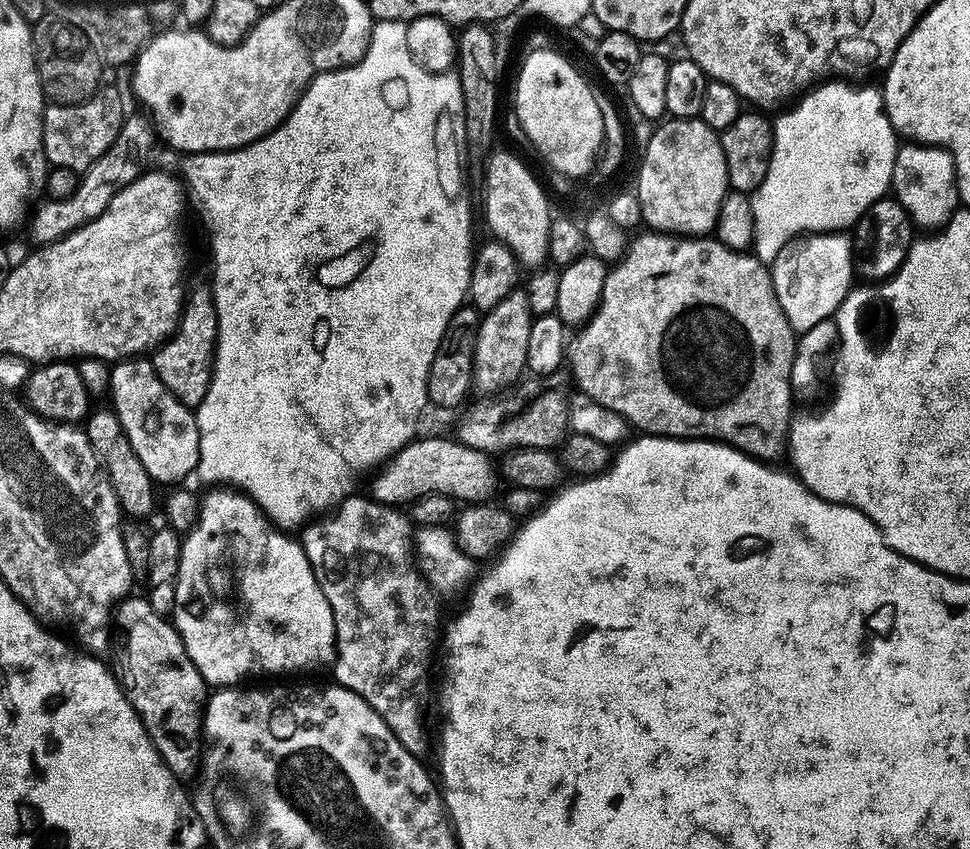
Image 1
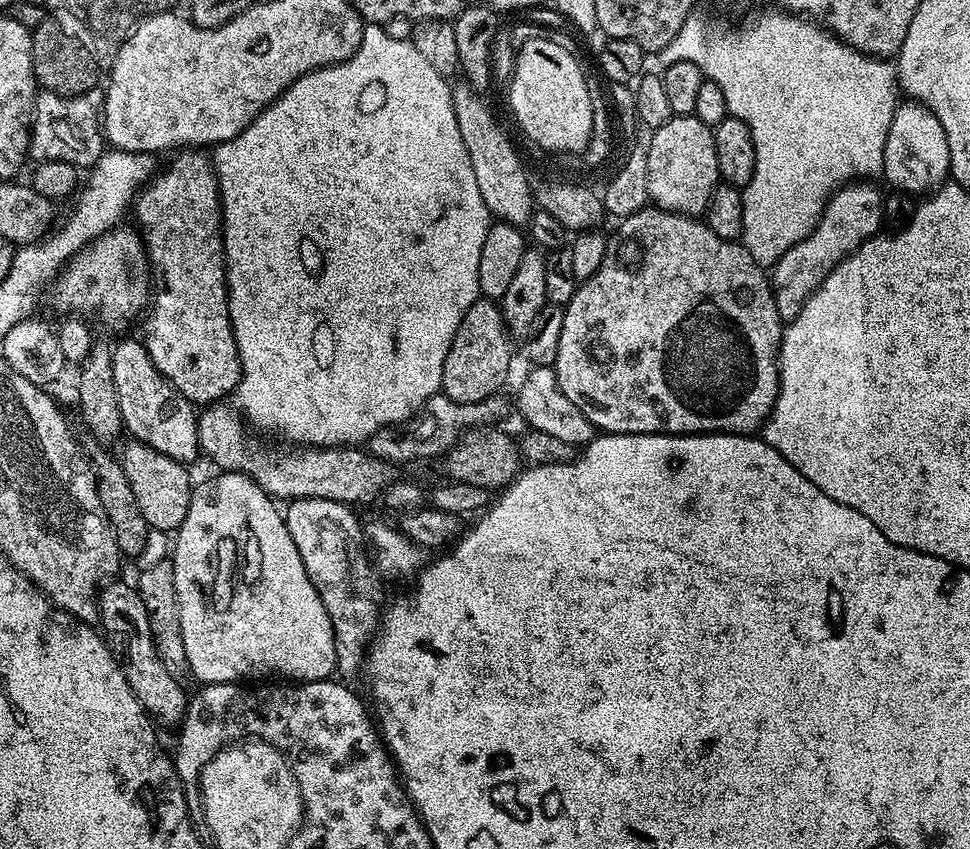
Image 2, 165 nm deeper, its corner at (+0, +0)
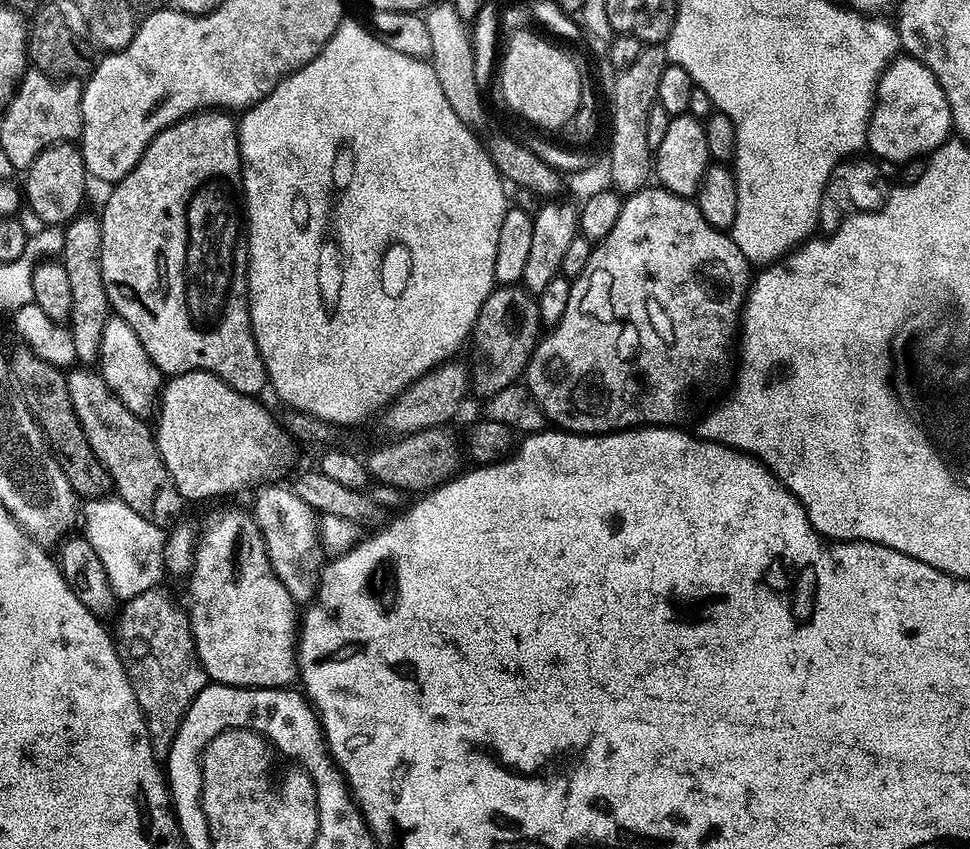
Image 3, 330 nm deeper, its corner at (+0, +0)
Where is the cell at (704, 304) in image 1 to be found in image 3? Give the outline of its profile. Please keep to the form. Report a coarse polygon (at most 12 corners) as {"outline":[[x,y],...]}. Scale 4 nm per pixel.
{"outline":[[624,200],[537,343],[565,432],[675,425],[733,379],[748,259]]}

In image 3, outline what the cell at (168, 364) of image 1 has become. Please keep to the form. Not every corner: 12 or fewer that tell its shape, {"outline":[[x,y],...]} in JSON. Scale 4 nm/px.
{"outline":[[193,112],[111,185],[102,282],[169,377],[269,387],[238,124]]}

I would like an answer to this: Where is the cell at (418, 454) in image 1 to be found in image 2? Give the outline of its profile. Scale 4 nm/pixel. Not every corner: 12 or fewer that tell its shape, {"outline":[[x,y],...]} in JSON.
{"outline":[[231,403],[196,421],[201,453],[280,502],[357,506],[397,479],[360,446],[263,444]]}

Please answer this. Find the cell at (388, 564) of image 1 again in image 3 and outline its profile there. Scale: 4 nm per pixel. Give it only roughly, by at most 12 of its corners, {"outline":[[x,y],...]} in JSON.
{"outline":[[291,487],[255,493],[274,574],[315,601],[326,557],[318,513]]}

